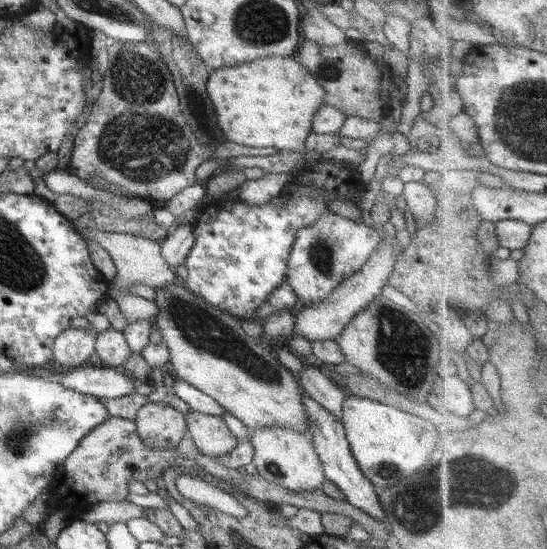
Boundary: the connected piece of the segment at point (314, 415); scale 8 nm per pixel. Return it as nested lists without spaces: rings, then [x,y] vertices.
[[[305,395],[304,406],[309,416],[309,434],[316,450],[317,456],[322,462],[324,474],[326,479],[335,484],[343,494],[345,500],[353,506],[357,506],[359,510],[365,511],[365,514],[377,518],[379,522],[384,522],[387,515],[385,509],[379,500],[379,491],[377,488],[365,477],[365,474],[359,469],[353,453],[351,453],[351,445],[347,440],[344,426],[337,418],[333,417],[323,406],[320,406],[315,400],[312,400],[308,395]]]

